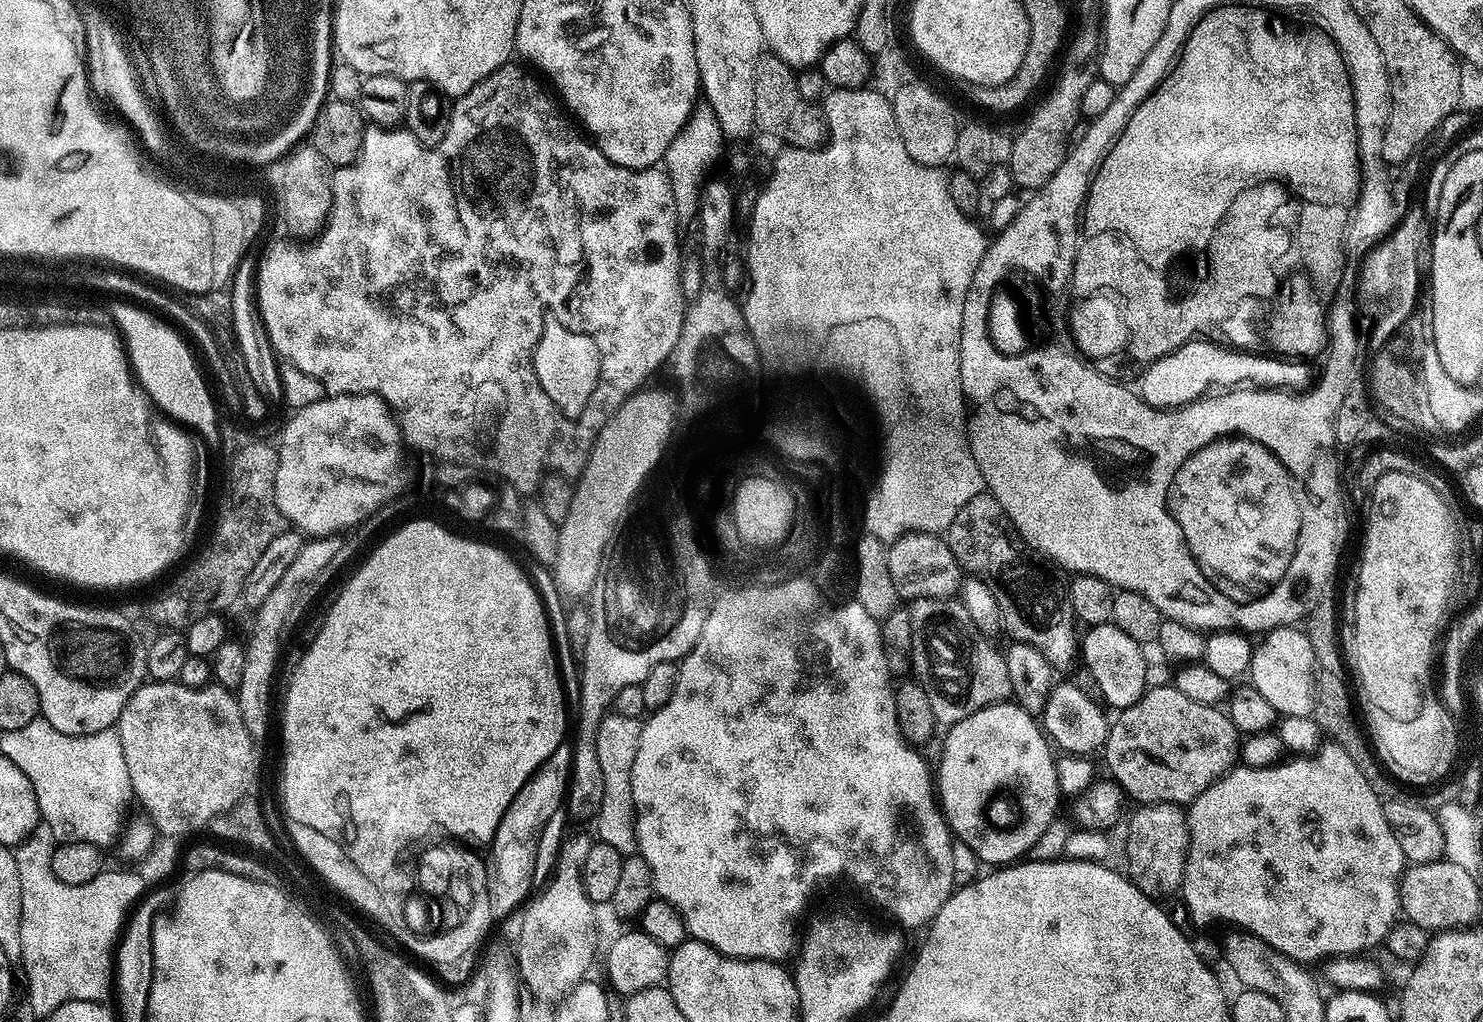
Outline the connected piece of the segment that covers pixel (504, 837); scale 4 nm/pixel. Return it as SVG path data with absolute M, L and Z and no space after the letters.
M571 743L560 744L523 784L499 823L486 860L487 898L493 919L510 916L529 897L542 834L548 822L555 818L556 811L559 808L561 811L566 804L568 781L572 779L572 750Z

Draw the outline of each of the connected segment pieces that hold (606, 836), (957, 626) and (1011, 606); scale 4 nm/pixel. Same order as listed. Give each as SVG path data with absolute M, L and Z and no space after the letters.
M609 714L598 726L596 749L598 763L602 765L602 806L596 815L594 827L599 843L614 846L621 856L630 856L637 851L636 846L636 807L632 793L632 771L634 754L638 754L638 742L642 738L644 725L641 718L622 718Z
M922 597L920 600L913 600L910 604L910 611L912 614L912 667L911 671L914 675L914 680L920 684L922 690L926 692L930 698L931 709L934 710L934 718L937 725L951 726L962 722L962 718L970 718L970 714L974 714L978 710L982 710L991 704L1005 703L1012 695L1012 687L1010 686L1010 673L1006 670L1006 662L1004 661L1004 652L1001 649L996 649L990 641L989 637L978 626L974 626L974 621L967 613L966 606L961 603L959 599L938 599L936 597Z
M979 492L970 498L970 502L966 502L966 506L962 506L962 510L958 510L958 514L954 514L954 522L950 522L946 533L946 541L963 571L969 577L983 580L986 586L990 586L990 594L998 598L1003 631L1008 631L1013 641L1034 646L1034 650L1038 650L1057 673L1071 673L1077 667L1075 664L1078 664L1078 621L1070 606L1068 580L1060 577L1061 569L1051 560L1028 547L1028 543L1010 522L1006 510L1002 510L991 492Z

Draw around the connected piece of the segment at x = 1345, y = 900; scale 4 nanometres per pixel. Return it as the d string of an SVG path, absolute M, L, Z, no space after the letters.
M1328 742L1311 758L1290 760L1272 764L1269 768L1233 767L1232 771L1215 780L1209 788L1202 790L1202 794L1198 794L1198 798L1194 798L1191 804L1187 805L1189 846L1182 885L1184 904L1192 911L1194 923L1210 924L1214 920L1225 920L1226 923L1232 924L1228 926L1251 932L1253 936L1262 938L1262 942L1292 960L1318 962L1323 958L1367 953L1367 948L1372 948L1375 944L1383 945L1387 941L1388 931L1397 923L1402 912L1399 883L1406 867L1402 846L1398 846L1398 838L1394 838L1394 830L1390 830L1386 822L1384 804L1376 793L1377 789L1366 778L1366 774L1358 770L1354 758L1350 758L1350 754L1341 744Z

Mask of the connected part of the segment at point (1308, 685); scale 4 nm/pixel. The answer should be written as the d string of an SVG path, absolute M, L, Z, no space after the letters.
M1285 626L1274 628L1263 633L1261 644L1257 643L1252 649L1252 667L1250 669L1250 683L1253 688L1274 706L1274 710L1281 716L1312 716L1316 707L1316 678L1318 669L1315 650L1310 646L1310 638L1299 627Z

